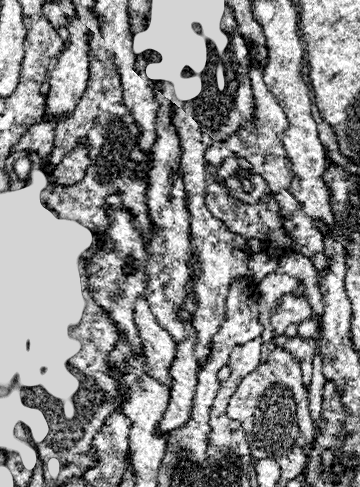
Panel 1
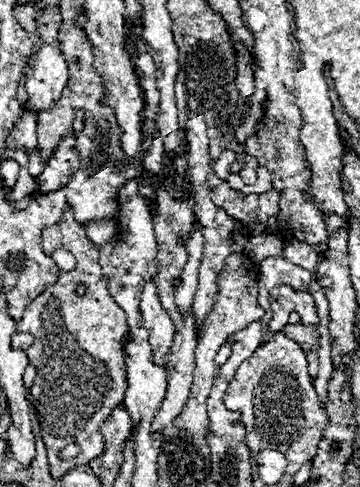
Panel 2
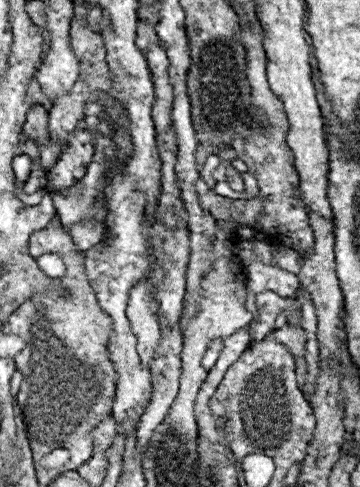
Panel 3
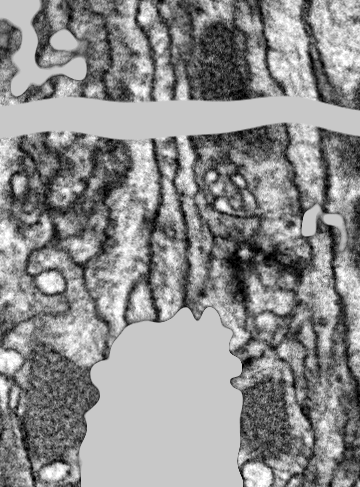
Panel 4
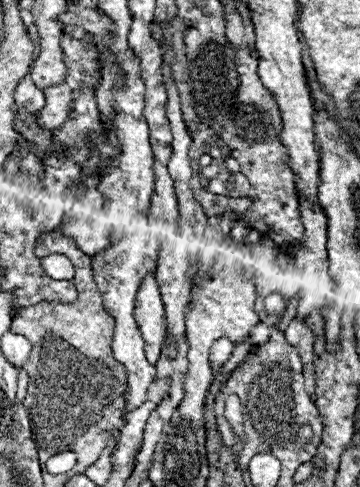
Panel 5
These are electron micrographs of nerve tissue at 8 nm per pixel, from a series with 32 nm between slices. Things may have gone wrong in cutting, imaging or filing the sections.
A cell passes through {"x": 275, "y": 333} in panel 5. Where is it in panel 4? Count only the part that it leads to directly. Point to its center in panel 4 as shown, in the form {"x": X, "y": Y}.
{"x": 266, "y": 417}

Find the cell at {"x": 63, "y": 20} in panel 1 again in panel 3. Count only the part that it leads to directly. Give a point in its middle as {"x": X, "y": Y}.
{"x": 35, "y": 9}

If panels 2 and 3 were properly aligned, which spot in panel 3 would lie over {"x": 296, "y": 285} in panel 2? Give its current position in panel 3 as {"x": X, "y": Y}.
{"x": 283, "y": 290}

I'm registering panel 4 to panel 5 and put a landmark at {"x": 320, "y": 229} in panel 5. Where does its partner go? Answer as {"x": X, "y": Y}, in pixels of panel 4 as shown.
{"x": 326, "y": 247}

